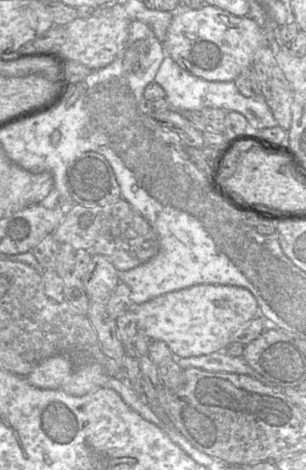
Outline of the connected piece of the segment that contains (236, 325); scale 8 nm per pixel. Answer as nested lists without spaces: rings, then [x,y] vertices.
[[[199,284],[134,306],[137,330],[166,343],[181,358],[223,351],[238,331],[259,314],[254,295],[242,286]]]

